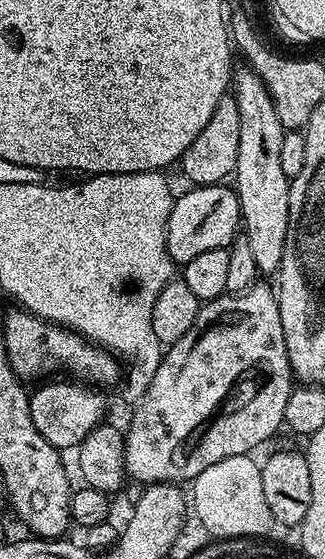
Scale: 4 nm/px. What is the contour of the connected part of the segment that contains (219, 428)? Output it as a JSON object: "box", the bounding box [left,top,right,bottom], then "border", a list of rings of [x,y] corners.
{"box":[125,282,295,486],"border":[[[264,282],[252,284],[243,292],[235,292],[217,297],[202,303],[197,319],[197,327],[192,328],[187,335],[179,338],[179,342],[168,345],[167,351],[162,355],[159,370],[155,378],[151,378],[151,386],[147,386],[145,396],[136,405],[133,417],[129,420],[129,428],[125,432],[125,471],[130,481],[138,480],[141,486],[151,484],[171,484],[174,482],[192,482],[196,476],[203,474],[207,466],[215,466],[215,462],[223,462],[223,458],[232,456],[244,457],[245,452],[260,446],[264,440],[269,440],[277,431],[282,431],[287,410],[287,398],[295,387],[295,377],[289,359],[287,358],[287,342],[283,338],[283,322],[279,314],[279,302],[276,291],[268,288]]]}

